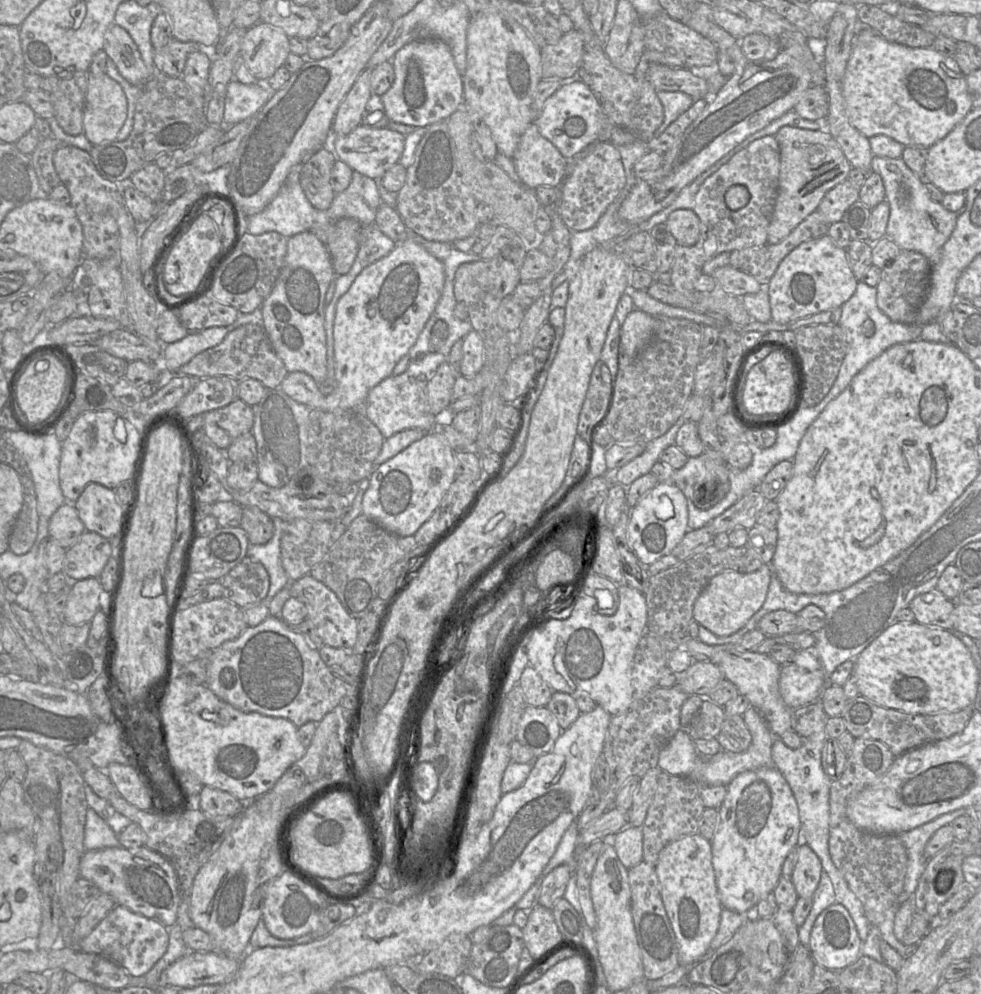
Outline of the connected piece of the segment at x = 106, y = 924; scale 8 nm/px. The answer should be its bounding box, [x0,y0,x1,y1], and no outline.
[79,905,168,977]

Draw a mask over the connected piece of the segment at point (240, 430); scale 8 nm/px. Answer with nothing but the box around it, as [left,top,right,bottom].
[203,399,254,449]

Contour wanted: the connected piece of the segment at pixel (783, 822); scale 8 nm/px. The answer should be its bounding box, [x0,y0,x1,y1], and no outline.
[710,766,802,914]

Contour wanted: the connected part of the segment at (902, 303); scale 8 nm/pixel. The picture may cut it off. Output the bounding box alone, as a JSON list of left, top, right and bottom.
[876,250,931,323]

